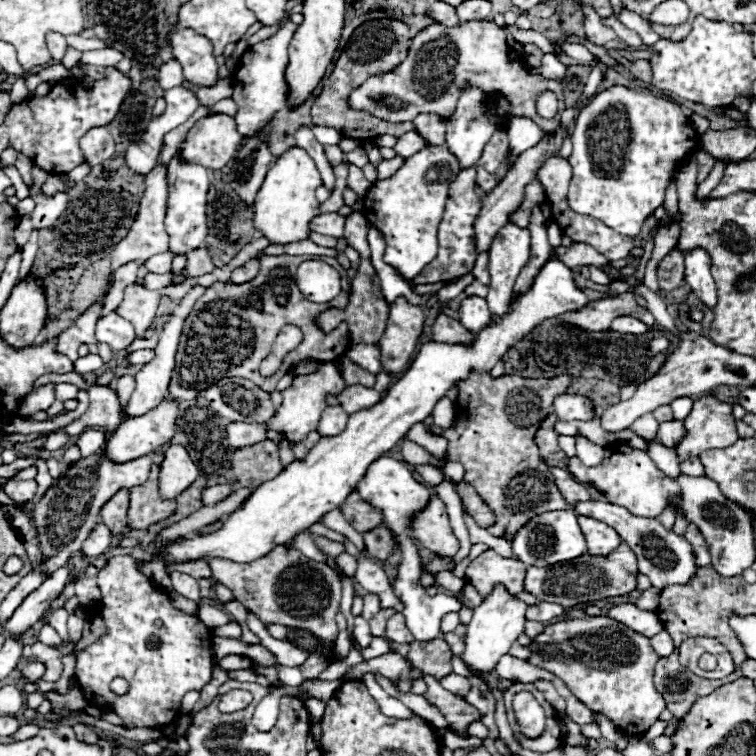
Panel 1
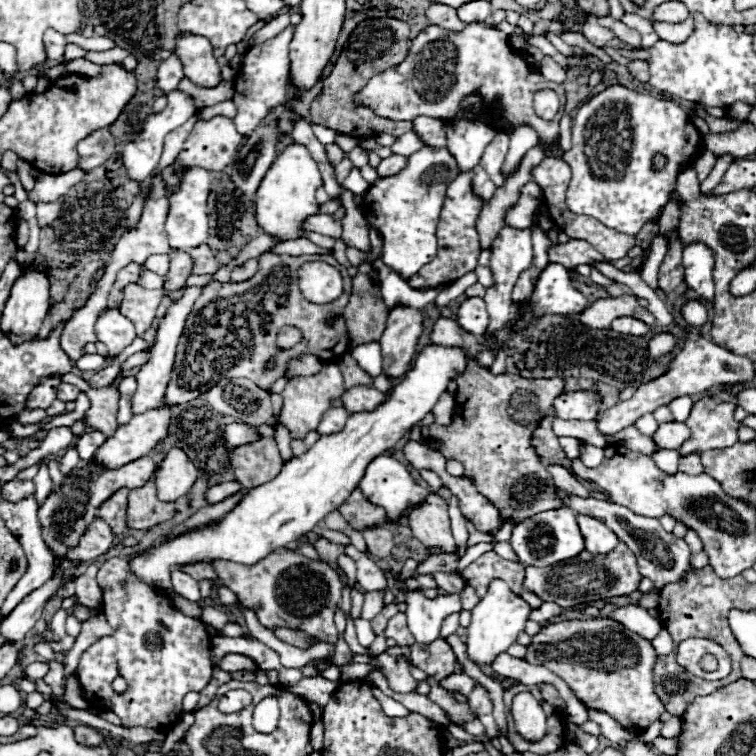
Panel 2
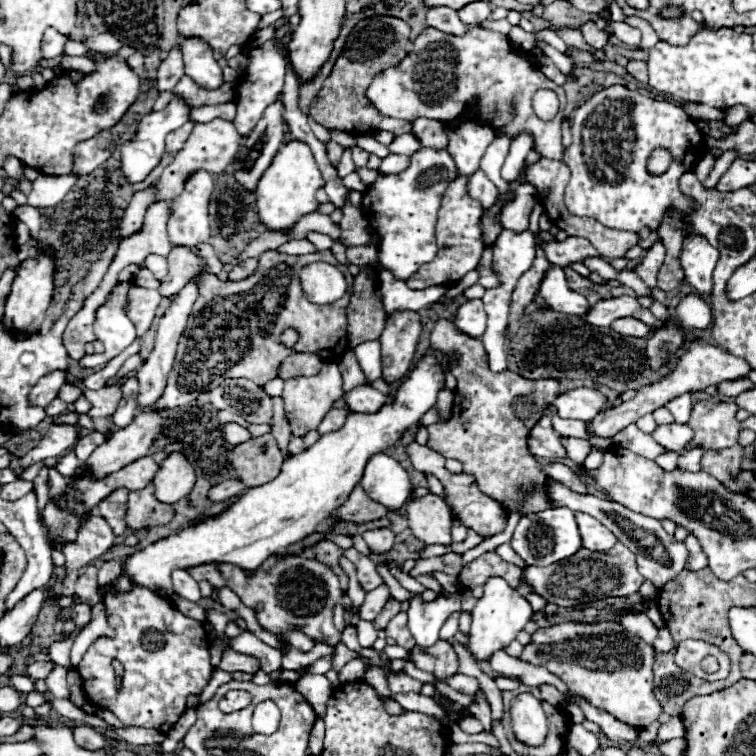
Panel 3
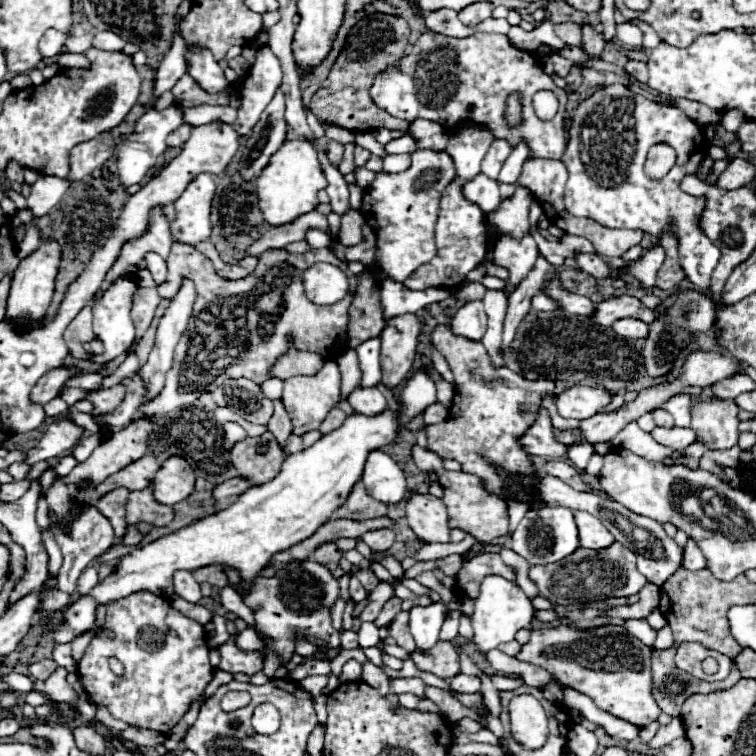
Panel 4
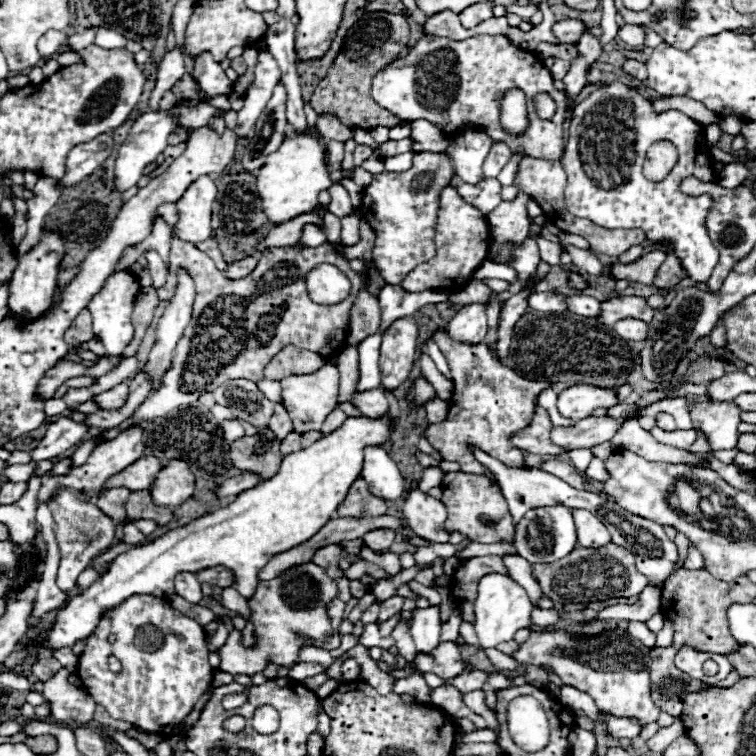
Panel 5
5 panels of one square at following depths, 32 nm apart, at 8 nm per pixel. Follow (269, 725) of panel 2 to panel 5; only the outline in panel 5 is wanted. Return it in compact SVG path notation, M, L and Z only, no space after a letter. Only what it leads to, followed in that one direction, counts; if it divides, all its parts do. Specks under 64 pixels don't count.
M262 706L252 718L252 728L260 734L272 734L278 730L278 712L272 706Z

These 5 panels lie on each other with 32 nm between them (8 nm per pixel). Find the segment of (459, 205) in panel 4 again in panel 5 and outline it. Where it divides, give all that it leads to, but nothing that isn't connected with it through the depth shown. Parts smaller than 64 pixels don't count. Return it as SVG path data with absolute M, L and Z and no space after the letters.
M452 186L444 188L438 202L438 222L436 222L436 258L432 262L424 262L424 266L416 266L408 278L404 278L402 288L410 292L424 292L430 288L456 292L468 284L470 274L486 260L490 248L490 230L484 214L480 214L474 206L466 204Z

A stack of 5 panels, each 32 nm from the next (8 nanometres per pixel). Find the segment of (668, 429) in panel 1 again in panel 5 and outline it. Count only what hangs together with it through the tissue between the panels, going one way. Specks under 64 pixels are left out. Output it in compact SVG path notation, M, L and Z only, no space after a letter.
M654 426L650 431L650 434L654 436L658 442L664 442L664 444L670 444L670 446L676 446L676 448L690 448L696 440L696 432L694 430L676 430L676 432L664 432L664 430Z

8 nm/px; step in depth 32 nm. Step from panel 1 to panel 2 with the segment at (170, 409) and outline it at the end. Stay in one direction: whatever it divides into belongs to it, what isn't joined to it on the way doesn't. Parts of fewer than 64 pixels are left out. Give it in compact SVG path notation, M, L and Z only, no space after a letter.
M160 406L156 410L148 410L144 414L136 414L126 426L120 426L114 436L110 436L92 456L92 462L104 468L120 468L136 458L146 456L160 440L164 440L170 434L170 420L172 420L172 408Z

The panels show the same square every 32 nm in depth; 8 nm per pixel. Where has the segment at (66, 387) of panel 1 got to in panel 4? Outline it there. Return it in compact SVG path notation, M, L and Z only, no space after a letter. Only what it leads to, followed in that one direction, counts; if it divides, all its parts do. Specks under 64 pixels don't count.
M66 388L60 398L62 398L68 406L74 406L76 402L88 398L88 390L82 390L82 388Z

